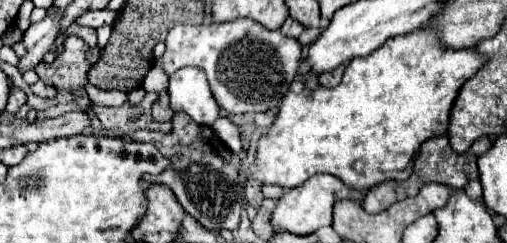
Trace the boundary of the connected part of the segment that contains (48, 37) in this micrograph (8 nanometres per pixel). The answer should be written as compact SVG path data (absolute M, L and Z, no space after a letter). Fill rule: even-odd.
M46 16L42 22L32 24L24 34L24 44L28 48L28 54L20 58L20 72L34 68L42 62L42 56L50 50L56 34L58 34L58 20L60 16Z

